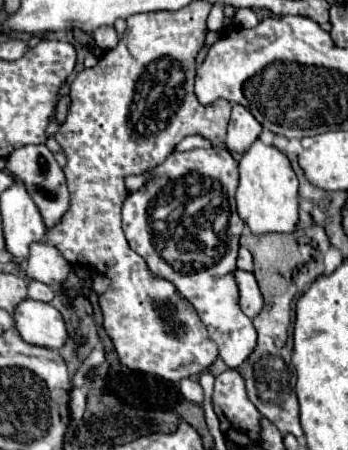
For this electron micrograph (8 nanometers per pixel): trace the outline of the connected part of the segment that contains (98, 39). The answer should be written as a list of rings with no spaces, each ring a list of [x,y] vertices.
[[[100,26],[100,28],[96,28],[94,30],[94,42],[102,48],[102,50],[110,50],[112,46],[116,46],[116,42],[118,42],[118,34],[116,34],[116,30],[112,28],[112,26]]]

